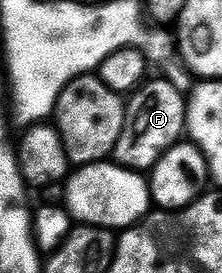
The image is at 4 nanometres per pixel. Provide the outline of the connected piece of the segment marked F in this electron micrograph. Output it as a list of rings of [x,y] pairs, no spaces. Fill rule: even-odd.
[[[154,78],[148,79],[146,83],[135,89],[133,95],[126,101],[127,113],[125,114],[125,126],[121,130],[121,138],[117,138],[117,146],[113,153],[114,163],[120,164],[123,168],[129,168],[132,172],[137,172],[140,174],[150,173],[151,169],[157,166],[157,162],[164,154],[169,151],[169,149],[177,143],[180,143],[184,139],[185,133],[187,131],[187,101],[188,97],[183,96],[184,89],[178,84],[172,84],[170,80],[166,78],[160,78],[160,80],[154,80]]]

